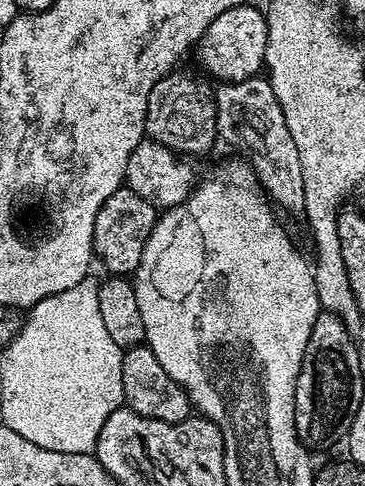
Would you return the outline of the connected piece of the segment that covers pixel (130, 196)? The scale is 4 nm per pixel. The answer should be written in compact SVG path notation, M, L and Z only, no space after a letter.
M129 186L122 187L95 213L95 229L93 230L93 254L106 267L110 276L129 277L136 272L139 261L143 257L143 249L147 245L147 237L151 237L151 229L157 224L159 214L154 200L145 199L135 193Z

